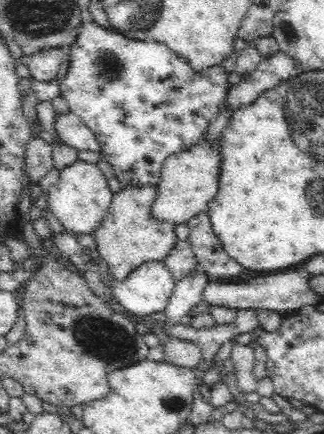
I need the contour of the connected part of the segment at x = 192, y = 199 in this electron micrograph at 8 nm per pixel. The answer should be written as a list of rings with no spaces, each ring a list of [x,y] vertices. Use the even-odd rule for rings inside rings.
[[[207,139],[168,156],[163,163],[159,182],[155,186],[156,198],[152,202],[152,216],[157,221],[172,221],[172,224],[177,225],[186,224],[190,218],[197,216],[197,213],[205,212],[219,188],[220,156],[219,140]]]

